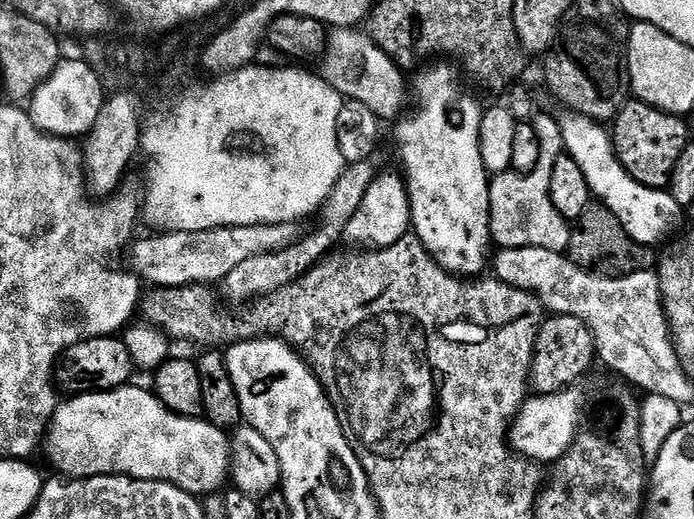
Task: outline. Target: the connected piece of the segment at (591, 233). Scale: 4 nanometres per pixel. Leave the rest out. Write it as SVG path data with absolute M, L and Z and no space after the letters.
M599 202L589 204L586 211L574 222L566 255L578 267L594 272L597 276L629 276L635 272L650 272L658 264L657 253L647 244L634 242L634 238L626 234L622 222L618 222L612 211Z

